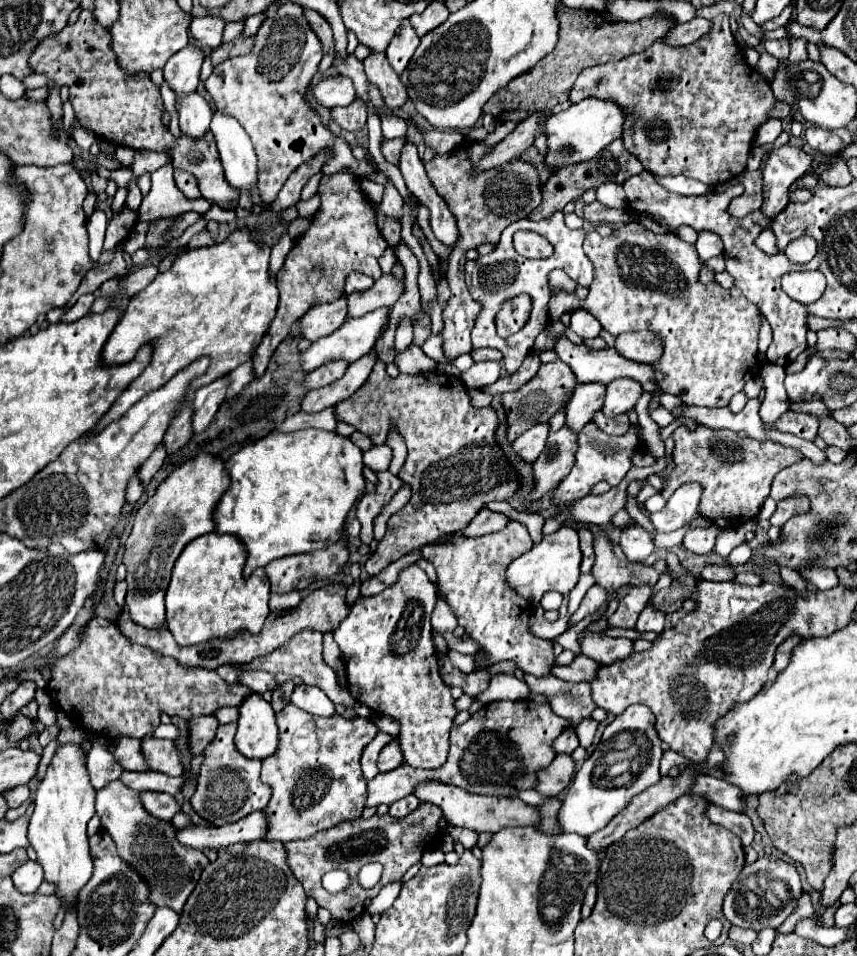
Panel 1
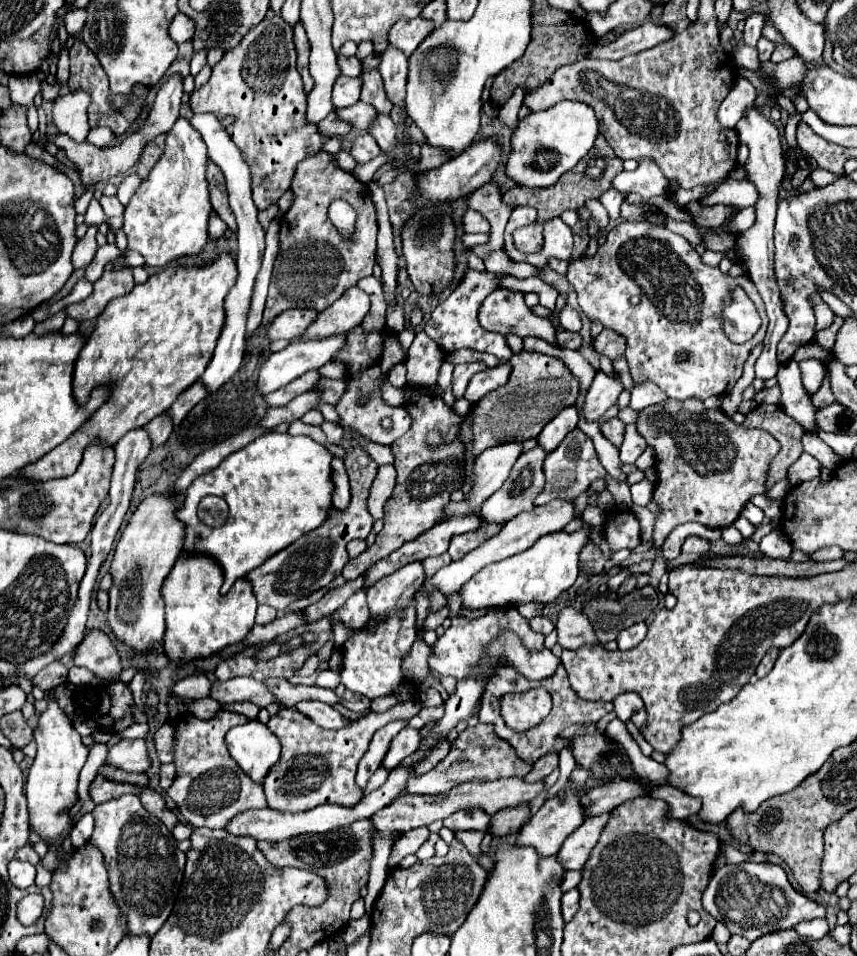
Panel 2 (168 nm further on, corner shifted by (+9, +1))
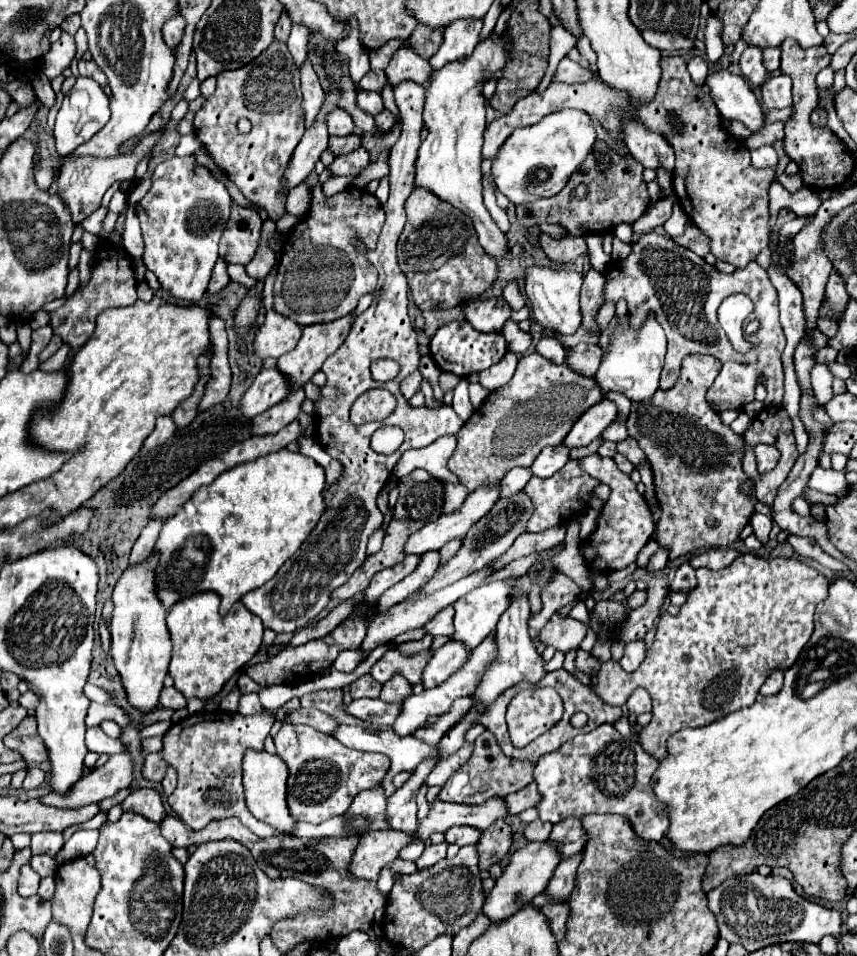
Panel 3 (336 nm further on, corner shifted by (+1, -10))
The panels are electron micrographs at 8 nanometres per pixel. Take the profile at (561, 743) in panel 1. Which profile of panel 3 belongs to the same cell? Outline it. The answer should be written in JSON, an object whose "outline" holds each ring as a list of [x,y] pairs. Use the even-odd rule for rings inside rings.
{"outline":[[[532,782],[530,786],[522,788],[520,792],[506,796],[508,812],[510,812],[510,814],[520,814],[522,810],[536,806],[536,804],[538,804],[538,798],[540,798],[540,794],[538,794],[538,786],[534,786],[534,782]]]}

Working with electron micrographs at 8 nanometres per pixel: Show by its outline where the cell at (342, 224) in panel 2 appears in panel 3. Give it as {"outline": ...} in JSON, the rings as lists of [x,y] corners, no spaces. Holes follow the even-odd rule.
{"outline":[[[402,82],[392,88],[396,106],[400,110],[400,122],[402,122],[402,134],[398,142],[390,150],[390,198],[384,204],[386,212],[386,224],[382,228],[378,248],[368,250],[365,245],[357,240],[355,243],[359,253],[366,255],[368,260],[378,270],[378,288],[374,294],[374,302],[366,312],[362,312],[344,344],[334,352],[322,366],[322,372],[326,374],[328,382],[322,388],[322,398],[316,402],[318,410],[318,422],[316,422],[316,436],[320,446],[336,460],[344,464],[344,476],[340,478],[340,484],[328,486],[326,490],[326,512],[318,520],[314,532],[304,540],[298,552],[276,572],[272,580],[268,580],[264,586],[252,590],[242,598],[244,606],[256,616],[262,618],[262,624],[266,628],[272,628],[276,632],[296,632],[304,628],[310,620],[314,620],[328,604],[330,594],[342,586],[350,574],[362,566],[366,560],[366,544],[368,538],[382,528],[384,514],[376,506],[378,492],[382,486],[390,480],[392,468],[396,466],[398,458],[410,450],[410,448],[424,448],[432,444],[436,438],[444,434],[456,434],[462,428],[462,420],[452,410],[452,406],[444,406],[438,410],[428,408],[412,408],[408,400],[402,398],[398,386],[402,378],[418,370],[420,354],[416,344],[416,330],[408,316],[408,286],[406,286],[406,274],[402,274],[396,258],[396,244],[402,234],[402,228],[406,224],[406,212],[404,202],[414,190],[414,162],[418,158],[418,146],[420,146],[420,132],[422,132],[422,108],[424,108],[424,86],[416,82]],[[378,358],[392,358],[400,364],[398,378],[390,382],[376,382],[370,374],[370,366]],[[370,388],[386,388],[396,398],[396,410],[392,416],[388,416],[382,422],[362,424],[356,426],[350,422],[350,406],[352,402]],[[382,424],[396,424],[404,430],[406,440],[404,444],[390,456],[376,454],[370,448],[370,436],[376,428]]]}

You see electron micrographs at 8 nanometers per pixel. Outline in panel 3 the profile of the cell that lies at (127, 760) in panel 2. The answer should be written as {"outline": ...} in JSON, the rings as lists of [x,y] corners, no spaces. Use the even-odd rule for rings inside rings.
{"outline":[[[116,754],[104,766],[92,770],[86,778],[82,778],[70,794],[54,794],[40,798],[40,802],[58,808],[78,808],[92,802],[100,802],[102,798],[112,798],[116,790],[130,788],[134,780],[134,762],[130,754]]]}

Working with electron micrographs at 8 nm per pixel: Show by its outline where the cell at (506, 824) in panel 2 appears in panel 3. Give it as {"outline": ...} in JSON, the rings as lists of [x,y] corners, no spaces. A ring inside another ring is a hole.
{"outline":[[[496,820],[488,830],[482,832],[476,844],[480,856],[480,868],[488,870],[492,864],[500,862],[512,846],[512,828],[504,820]]]}

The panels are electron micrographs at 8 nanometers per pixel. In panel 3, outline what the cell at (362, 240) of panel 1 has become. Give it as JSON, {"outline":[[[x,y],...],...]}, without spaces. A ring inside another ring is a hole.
{"outline":[[[316,172],[310,174],[304,184],[312,194],[310,210],[288,232],[274,284],[274,310],[300,326],[334,322],[352,312],[364,294],[376,290],[378,272],[352,244],[354,236],[360,236],[366,246],[374,250],[386,222],[382,204],[364,188],[346,188],[334,196],[324,196]]]}

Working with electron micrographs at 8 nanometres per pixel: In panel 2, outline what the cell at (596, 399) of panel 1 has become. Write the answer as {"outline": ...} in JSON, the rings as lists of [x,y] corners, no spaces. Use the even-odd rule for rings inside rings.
{"outline":[[[568,407],[568,411],[560,411],[542,431],[540,435],[536,437],[538,439],[538,445],[546,451],[546,453],[552,453],[554,447],[560,445],[560,441],[576,429],[576,423],[578,423],[578,411],[576,407]]]}

